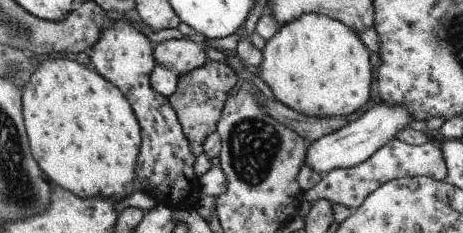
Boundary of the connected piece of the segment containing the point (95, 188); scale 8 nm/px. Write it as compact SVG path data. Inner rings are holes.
M58 58L38 65L36 72L26 75L24 102L26 132L30 136L30 148L51 183L61 186L82 198L112 198L120 202L138 192L137 162L141 151L141 126L125 93L101 73L80 66L78 62Z

